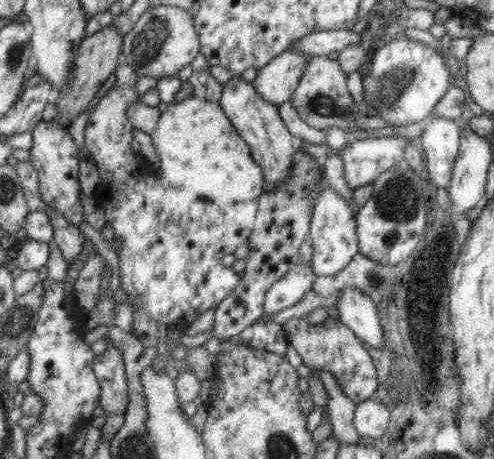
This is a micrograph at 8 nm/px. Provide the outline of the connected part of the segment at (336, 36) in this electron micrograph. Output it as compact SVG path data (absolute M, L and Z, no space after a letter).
M350 30L317 31L291 43L290 49L312 56L328 56L347 45L360 45L360 35Z

